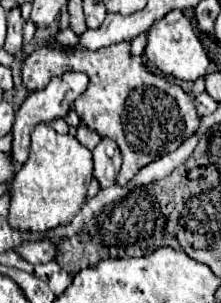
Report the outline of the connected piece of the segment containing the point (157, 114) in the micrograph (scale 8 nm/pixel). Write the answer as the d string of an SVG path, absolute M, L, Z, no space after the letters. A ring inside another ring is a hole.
M126 41L96 51L84 51L76 47L72 53L40 47L24 61L22 67L24 87L28 91L32 91L32 81L36 87L46 85L46 79L42 79L44 73L42 59L48 61L62 59L60 73L84 71L88 75L88 89L74 101L74 107L84 125L96 129L102 137L110 137L118 143L124 159L122 169L116 177L118 185L126 185L144 165L168 153L168 145L174 143L174 149L178 149L198 129L200 117L196 115L194 97L188 95L180 85L172 85L164 77L150 73L142 57L130 55L130 43ZM128 95L130 95L130 107L128 107ZM124 109L130 109L130 115L126 115Z

